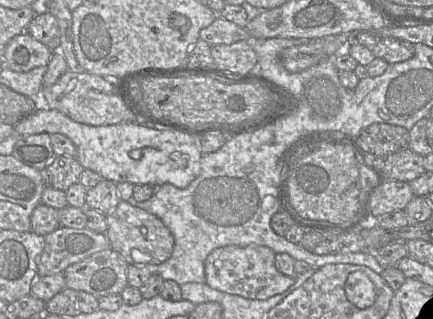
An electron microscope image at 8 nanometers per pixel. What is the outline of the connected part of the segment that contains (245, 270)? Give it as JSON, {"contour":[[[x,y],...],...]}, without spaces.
{"contour":[[[250,244],[245,247],[229,245],[213,250],[205,260],[205,283],[218,291],[254,300],[266,300],[291,287],[295,278],[279,272],[275,266],[275,253],[266,246]]]}

